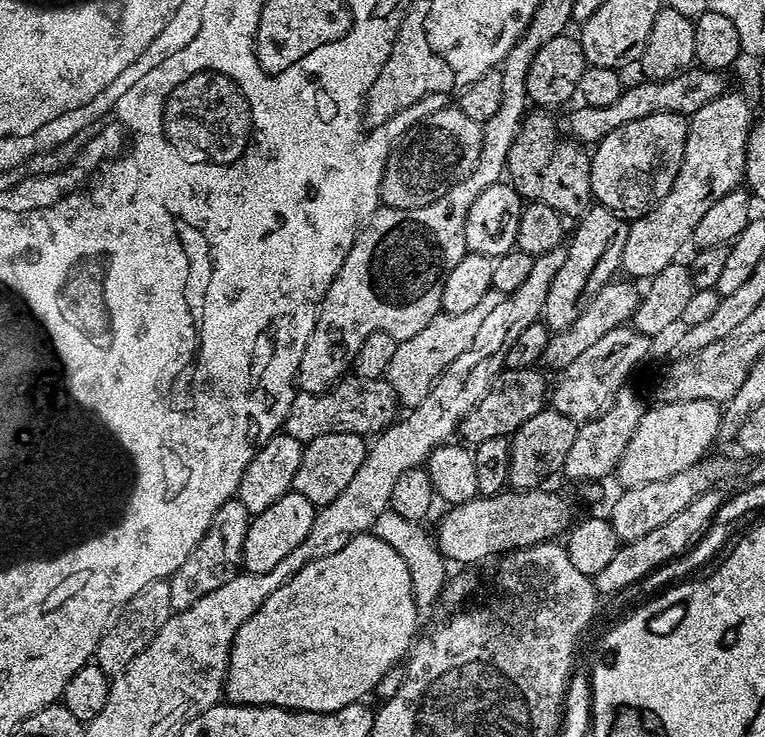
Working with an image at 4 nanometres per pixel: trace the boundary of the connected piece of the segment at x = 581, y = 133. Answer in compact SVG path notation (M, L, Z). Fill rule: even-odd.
M693 66L665 80L641 79L640 84L629 83L618 98L618 102L612 103L611 106L601 108L579 106L580 108L574 109L568 116L568 124L572 127L571 135L585 146L595 146L600 143L603 136L610 134L610 130L618 130L618 126L626 122L634 122L638 118L646 118L650 114L679 112L685 118L691 117L693 112L706 106L706 102L724 93L726 84L723 78L724 76L719 72Z

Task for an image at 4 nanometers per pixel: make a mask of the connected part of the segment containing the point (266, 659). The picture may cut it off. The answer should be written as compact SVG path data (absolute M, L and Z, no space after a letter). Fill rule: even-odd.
M374 534L356 536L350 542L346 542L346 546L342 546L342 550L338 550L338 554L330 554L326 558L318 558L314 562L302 566L302 570L298 570L285 584L278 586L278 590L274 590L274 594L270 594L270 598L266 598L262 602L262 606L258 606L258 610L254 610L254 614L250 618L246 618L246 622L242 622L242 626L238 626L238 634L234 634L232 649L228 651L228 676L224 679L223 695L229 704L249 704L263 708L291 708L297 712L342 710L342 706L350 706L363 701L364 695L375 690L381 678L393 671L409 655L418 636L416 615L418 615L418 609L414 602L412 579L410 570L406 570L406 562L402 562L402 557L392 547L386 546L386 542L382 542L382 538L378 538Z

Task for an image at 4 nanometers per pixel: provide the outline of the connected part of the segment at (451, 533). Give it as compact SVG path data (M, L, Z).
M543 487L505 490L493 496L477 495L470 502L451 505L436 532L434 528L434 543L440 549L440 555L453 565L476 564L491 556L499 558L517 548L533 548L536 544L563 537L574 523L572 504L556 492L544 491Z

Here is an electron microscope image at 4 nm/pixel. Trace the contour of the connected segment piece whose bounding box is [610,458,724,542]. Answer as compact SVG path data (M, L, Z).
M705 458L686 470L678 470L678 474L670 474L670 478L662 478L662 482L646 482L646 486L623 489L619 493L621 496L613 502L610 513L617 538L627 542L650 534L650 530L662 526L662 522L686 510L686 506L690 506L690 502L694 502L703 492L717 487L724 476L724 464L720 460L712 459Z

